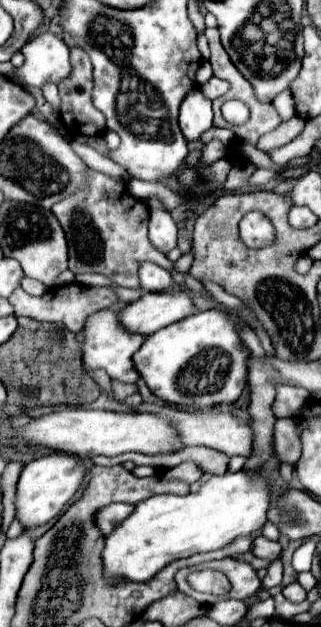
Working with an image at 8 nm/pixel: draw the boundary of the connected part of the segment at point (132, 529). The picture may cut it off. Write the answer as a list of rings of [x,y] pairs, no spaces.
[[[244,472],[212,476],[196,494],[158,494],[146,498],[104,538],[100,554],[102,576],[106,582],[120,582],[122,578],[130,582],[148,582],[174,560],[224,548],[234,538],[260,530],[266,522],[268,502],[270,486],[266,478],[248,480]]]

